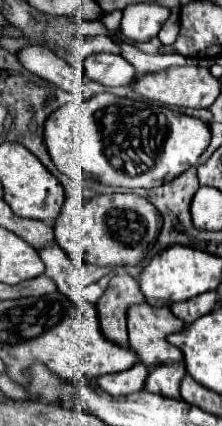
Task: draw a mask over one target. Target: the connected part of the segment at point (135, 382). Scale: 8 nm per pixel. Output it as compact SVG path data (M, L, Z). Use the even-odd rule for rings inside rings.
M135 363L127 371L119 371L119 373L111 373L111 375L99 377L97 385L103 391L107 391L109 395L115 395L115 397L117 395L129 395L129 393L143 391L147 375L149 375L149 369L143 363Z

